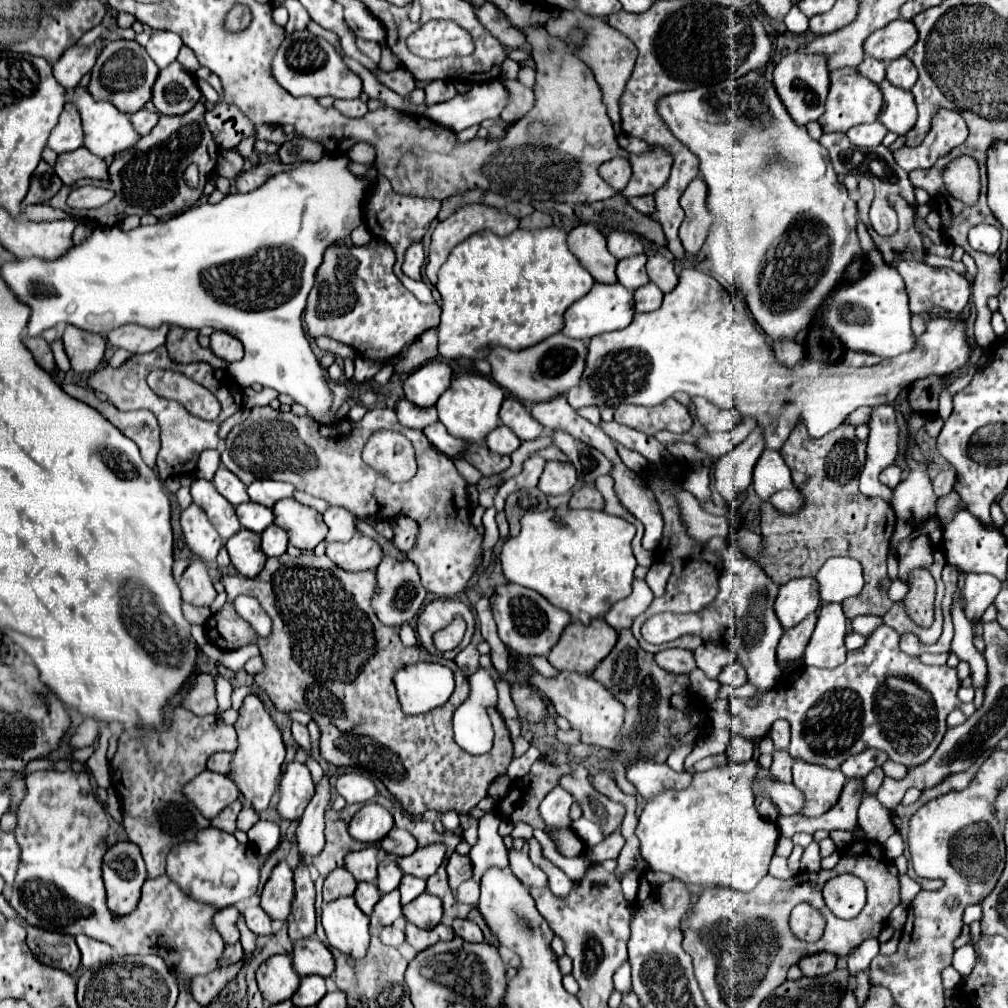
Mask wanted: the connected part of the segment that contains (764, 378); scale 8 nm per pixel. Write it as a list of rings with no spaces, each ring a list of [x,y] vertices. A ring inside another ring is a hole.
[[[686,268],[680,274],[678,286],[664,296],[664,302],[658,310],[636,314],[628,328],[600,334],[590,340],[582,384],[578,388],[572,388],[566,398],[572,408],[592,404],[598,408],[618,404],[656,406],[662,404],[662,400],[670,398],[674,392],[686,392],[688,396],[702,396],[718,408],[738,410],[742,416],[754,416],[762,426],[766,448],[780,450],[788,434],[794,430],[794,424],[802,422],[812,438],[822,438],[830,430],[838,428],[844,418],[856,408],[892,404],[898,398],[900,390],[906,390],[906,386],[910,386],[912,382],[928,376],[948,376],[952,370],[968,366],[968,356],[970,346],[966,342],[964,322],[930,318],[926,332],[920,336],[920,348],[914,348],[914,352],[890,360],[880,360],[880,364],[876,366],[852,368],[838,362],[808,360],[804,356],[794,368],[786,368],[776,360],[768,336],[754,324],[746,304],[736,298],[734,306],[732,296],[712,276],[706,276],[696,268]]]

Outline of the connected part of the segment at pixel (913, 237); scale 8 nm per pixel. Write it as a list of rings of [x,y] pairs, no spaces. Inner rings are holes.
[[[892,196],[890,206],[896,210],[898,220],[900,220],[900,228],[898,228],[898,232],[894,236],[882,238],[872,230],[872,226],[868,226],[868,232],[872,234],[872,240],[878,246],[878,250],[882,252],[886,264],[894,264],[900,258],[914,260],[914,262],[924,262],[926,250],[924,250],[920,234],[914,228],[912,208],[904,200],[900,200],[898,196]]]

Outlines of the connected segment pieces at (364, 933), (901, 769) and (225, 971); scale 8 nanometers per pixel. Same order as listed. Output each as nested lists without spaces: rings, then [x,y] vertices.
[[[350,896],[322,904],[322,926],[332,948],[352,958],[366,956],[370,942],[368,916]]]
[[[892,760],[886,762],[882,768],[884,768],[884,774],[886,776],[896,778],[896,780],[902,780],[906,776],[906,772],[908,772],[908,768],[904,764],[898,764],[898,762],[892,762]]]
[[[238,962],[236,966],[230,966],[230,968],[220,968],[208,976],[194,976],[190,980],[190,988],[192,988],[192,994],[194,994],[194,1000],[200,1002],[200,1004],[210,1004],[214,1002],[222,988],[226,986],[226,982],[230,982],[238,970],[240,970],[242,962]]]

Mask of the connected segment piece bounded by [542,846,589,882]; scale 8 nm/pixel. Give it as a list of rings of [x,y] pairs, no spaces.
[[[556,846],[555,851],[542,851],[542,853],[574,882],[580,880],[588,868],[589,862],[584,855],[568,858],[562,856]]]

